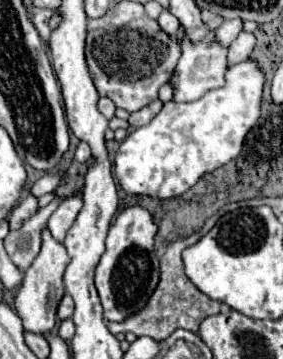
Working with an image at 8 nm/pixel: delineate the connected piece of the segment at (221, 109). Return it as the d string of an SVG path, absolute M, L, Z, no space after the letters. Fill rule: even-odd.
M253 61L225 73L225 85L207 91L191 103L169 101L143 127L137 127L115 153L115 179L129 195L171 199L191 189L199 177L235 159L245 135L257 123L265 77Z

